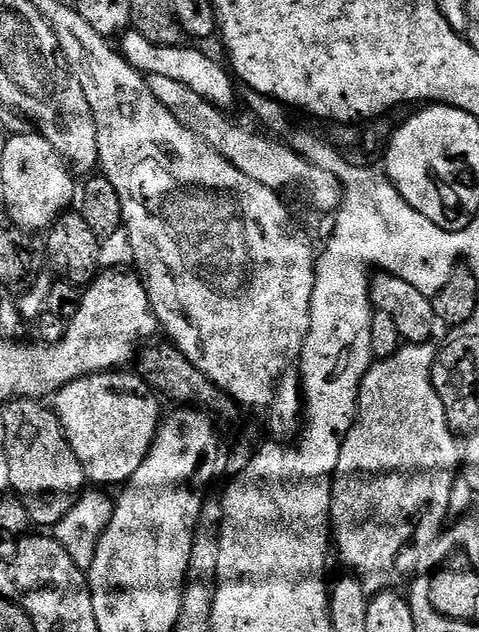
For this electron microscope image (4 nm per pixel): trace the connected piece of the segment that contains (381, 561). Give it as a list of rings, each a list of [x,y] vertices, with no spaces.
[[[405,343],[394,354],[385,360],[376,360],[369,368],[364,381],[360,387],[360,399],[356,409],[356,420],[353,428],[346,434],[345,441],[342,442],[342,454],[338,457],[338,470],[333,474],[333,498],[332,498],[332,523],[330,525],[331,535],[334,537],[334,548],[340,551],[340,556],[344,559],[345,569],[351,570],[359,576],[360,584],[369,594],[387,592],[399,589],[399,584],[404,579],[407,581],[421,567],[426,550],[438,539],[440,533],[446,527],[444,519],[448,516],[448,507],[452,504],[452,487],[458,484],[458,469],[462,464],[462,448],[458,441],[457,433],[452,431],[450,422],[446,418],[446,410],[442,406],[442,398],[434,390],[432,381],[432,367],[438,362],[438,352],[431,343],[412,344]]]

